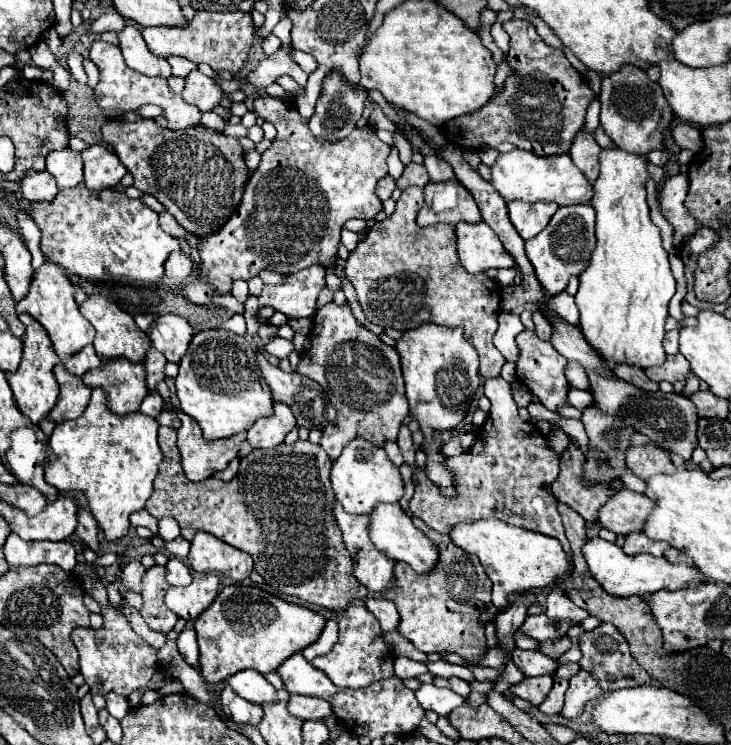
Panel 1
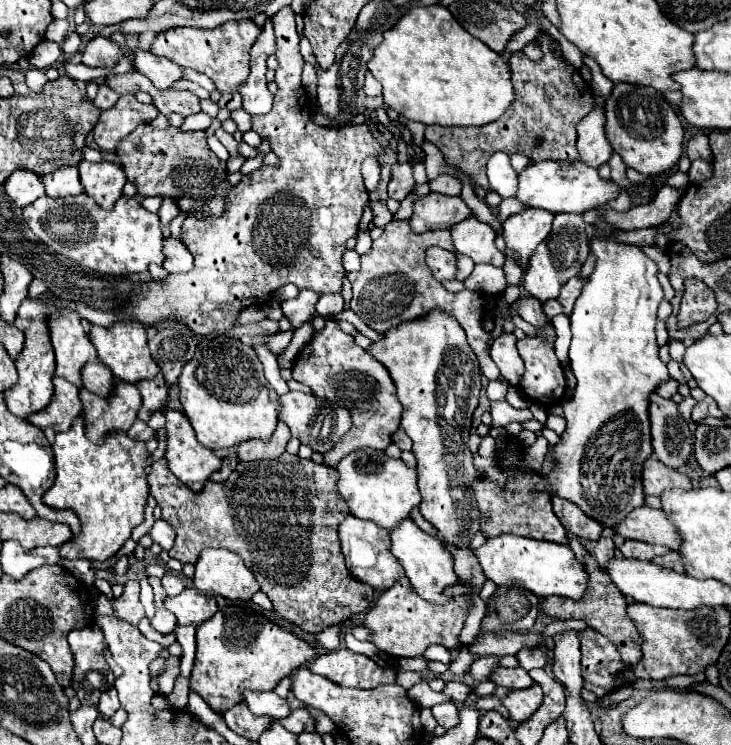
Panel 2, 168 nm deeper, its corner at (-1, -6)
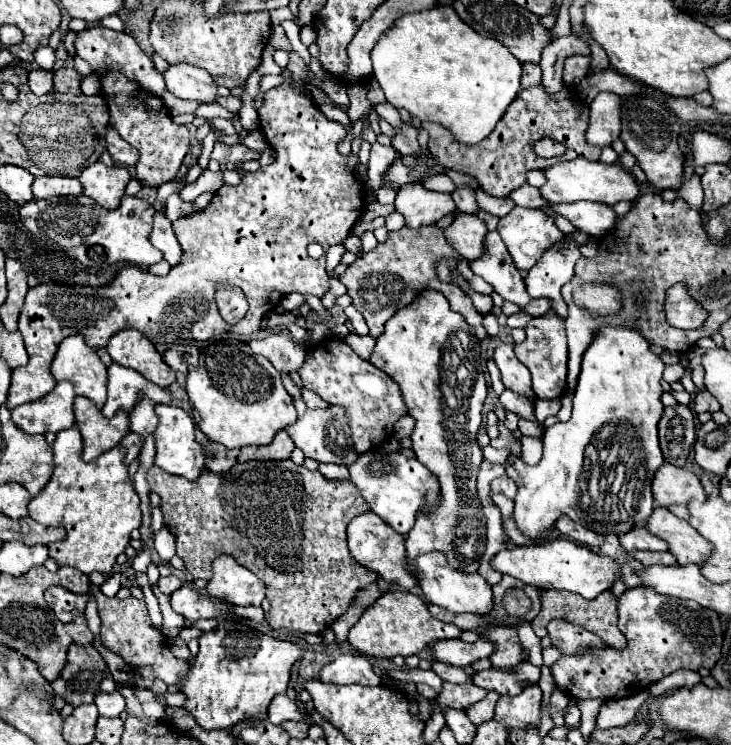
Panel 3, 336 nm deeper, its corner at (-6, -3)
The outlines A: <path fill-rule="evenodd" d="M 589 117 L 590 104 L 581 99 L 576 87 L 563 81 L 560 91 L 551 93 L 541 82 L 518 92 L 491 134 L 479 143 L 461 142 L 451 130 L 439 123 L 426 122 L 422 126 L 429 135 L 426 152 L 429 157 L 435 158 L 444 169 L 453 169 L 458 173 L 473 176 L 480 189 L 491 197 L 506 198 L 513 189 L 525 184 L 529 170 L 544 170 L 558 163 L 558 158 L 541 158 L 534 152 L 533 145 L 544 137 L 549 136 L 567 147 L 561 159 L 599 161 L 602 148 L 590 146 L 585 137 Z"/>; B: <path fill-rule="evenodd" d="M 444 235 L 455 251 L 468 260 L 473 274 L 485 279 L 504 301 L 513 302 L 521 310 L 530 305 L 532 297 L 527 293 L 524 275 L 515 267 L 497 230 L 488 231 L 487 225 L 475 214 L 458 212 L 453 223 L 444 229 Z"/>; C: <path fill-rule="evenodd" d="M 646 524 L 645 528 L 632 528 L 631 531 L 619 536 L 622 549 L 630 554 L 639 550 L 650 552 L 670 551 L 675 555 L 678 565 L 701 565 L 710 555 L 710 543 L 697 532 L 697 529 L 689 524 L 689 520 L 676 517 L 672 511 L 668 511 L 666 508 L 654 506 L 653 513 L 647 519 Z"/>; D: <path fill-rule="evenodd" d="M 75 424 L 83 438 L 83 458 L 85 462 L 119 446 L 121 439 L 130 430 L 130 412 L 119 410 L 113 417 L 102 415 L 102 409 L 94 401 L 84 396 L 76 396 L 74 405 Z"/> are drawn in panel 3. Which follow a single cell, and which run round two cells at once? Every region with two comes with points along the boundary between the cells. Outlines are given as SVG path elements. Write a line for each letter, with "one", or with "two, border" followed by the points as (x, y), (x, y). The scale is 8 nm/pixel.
A: one
B: two, border (488, 231), (484, 237), (484, 249), (486, 251), (475, 260), (469, 262)
C: two, border (645, 528), (652, 534), (659, 536), (668, 545), (669, 550)
D: one

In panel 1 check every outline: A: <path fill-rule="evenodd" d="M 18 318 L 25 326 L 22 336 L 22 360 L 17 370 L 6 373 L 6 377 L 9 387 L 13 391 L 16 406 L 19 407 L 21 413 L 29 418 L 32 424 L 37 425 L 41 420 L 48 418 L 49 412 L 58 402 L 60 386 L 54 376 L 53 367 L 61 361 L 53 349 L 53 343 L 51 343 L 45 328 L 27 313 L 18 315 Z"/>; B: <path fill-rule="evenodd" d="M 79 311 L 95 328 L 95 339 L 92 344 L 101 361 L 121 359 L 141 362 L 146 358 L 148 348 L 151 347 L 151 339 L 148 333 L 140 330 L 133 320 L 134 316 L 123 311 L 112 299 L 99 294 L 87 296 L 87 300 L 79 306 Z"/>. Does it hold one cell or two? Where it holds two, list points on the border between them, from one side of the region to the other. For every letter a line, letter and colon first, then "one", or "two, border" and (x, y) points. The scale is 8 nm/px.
A: one
B: one

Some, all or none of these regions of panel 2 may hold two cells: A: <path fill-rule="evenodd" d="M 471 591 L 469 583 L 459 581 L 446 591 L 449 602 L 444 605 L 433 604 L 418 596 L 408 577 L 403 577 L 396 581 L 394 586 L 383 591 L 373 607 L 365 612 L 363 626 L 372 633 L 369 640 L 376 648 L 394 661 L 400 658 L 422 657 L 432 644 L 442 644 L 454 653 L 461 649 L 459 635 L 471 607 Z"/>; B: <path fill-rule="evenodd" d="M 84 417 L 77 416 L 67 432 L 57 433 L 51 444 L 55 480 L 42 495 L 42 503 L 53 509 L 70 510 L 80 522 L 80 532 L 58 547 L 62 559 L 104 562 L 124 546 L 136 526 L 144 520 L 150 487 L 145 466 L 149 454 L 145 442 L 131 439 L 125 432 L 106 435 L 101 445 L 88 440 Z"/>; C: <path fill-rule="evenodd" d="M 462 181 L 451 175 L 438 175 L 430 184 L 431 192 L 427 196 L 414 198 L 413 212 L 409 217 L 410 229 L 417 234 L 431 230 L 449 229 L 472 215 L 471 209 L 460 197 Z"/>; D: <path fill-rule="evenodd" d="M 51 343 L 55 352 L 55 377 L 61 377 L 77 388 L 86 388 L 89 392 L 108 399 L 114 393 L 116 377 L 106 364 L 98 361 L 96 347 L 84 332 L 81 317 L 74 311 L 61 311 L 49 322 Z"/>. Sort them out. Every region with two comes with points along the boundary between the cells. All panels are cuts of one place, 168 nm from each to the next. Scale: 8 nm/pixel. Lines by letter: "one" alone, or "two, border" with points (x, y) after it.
A: one
B: one
C: two, border (431, 191), (437, 191), (446, 195), (457, 195), (459, 197)
D: two, border (97, 361), (90, 361), (81, 370), (80, 377), (83, 386)

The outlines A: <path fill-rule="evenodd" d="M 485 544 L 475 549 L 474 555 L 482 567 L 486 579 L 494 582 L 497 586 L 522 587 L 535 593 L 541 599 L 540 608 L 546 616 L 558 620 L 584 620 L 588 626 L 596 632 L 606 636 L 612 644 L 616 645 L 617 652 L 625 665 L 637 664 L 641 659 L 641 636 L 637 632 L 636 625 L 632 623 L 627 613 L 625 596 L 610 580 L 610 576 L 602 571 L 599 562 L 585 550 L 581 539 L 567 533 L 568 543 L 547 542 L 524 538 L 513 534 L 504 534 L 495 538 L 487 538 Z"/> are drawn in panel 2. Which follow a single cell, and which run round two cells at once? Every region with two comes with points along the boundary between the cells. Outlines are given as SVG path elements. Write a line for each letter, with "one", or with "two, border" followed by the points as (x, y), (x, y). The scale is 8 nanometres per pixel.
A: two, border (568, 543), (588, 573), (585, 592), (582, 597), (574, 600), (554, 594), (541, 599)

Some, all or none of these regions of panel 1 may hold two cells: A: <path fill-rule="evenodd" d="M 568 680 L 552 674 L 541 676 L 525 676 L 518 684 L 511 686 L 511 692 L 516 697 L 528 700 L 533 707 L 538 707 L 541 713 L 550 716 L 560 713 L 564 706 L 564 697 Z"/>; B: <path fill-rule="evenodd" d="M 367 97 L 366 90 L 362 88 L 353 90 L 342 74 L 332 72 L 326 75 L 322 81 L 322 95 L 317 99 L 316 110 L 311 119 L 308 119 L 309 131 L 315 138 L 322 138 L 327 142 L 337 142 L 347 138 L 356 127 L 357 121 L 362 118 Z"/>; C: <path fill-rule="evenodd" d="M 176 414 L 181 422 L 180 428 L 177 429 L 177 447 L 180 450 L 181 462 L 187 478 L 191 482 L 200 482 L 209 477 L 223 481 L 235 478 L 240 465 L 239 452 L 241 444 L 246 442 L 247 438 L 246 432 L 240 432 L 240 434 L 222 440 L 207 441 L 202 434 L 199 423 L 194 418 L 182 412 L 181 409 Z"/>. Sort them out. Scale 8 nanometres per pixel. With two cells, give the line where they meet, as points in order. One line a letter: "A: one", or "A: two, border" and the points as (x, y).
A: two, border (554, 675), (550, 690), (538, 706)
B: one
C: two, border (238, 457), (235, 457), (223, 469), (216, 471), (212, 476)

